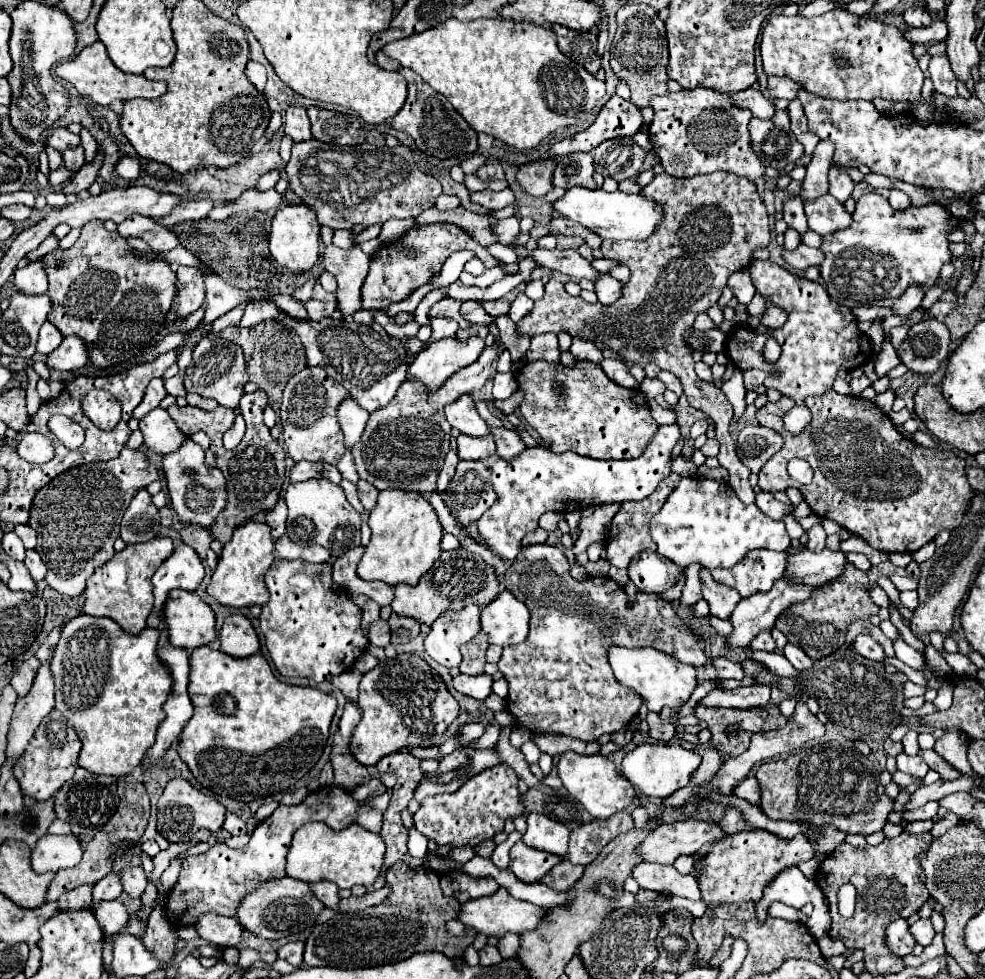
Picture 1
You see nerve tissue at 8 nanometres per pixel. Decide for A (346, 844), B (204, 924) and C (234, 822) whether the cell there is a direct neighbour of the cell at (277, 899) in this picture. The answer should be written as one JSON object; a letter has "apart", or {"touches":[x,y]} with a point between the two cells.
{"A":{"touches":[297,879]},"B":{"touches":[239,922]},"C":"apart"}

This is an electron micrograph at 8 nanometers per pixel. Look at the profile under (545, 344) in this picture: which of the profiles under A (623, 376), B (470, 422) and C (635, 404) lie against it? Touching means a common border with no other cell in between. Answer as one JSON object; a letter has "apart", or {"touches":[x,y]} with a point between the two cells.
{"A":"apart","B":"apart","C":{"touches":[543,359]}}

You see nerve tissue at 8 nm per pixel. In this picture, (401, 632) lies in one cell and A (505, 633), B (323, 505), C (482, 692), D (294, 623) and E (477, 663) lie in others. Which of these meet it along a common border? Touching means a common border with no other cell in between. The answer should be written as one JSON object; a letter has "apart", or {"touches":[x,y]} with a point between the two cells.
{"A":"apart","B":"apart","C":"apart","D":"apart","E":"apart"}

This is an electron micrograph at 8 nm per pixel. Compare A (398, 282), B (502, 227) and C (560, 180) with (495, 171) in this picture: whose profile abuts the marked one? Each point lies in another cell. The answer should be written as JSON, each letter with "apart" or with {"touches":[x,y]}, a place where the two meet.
{"A":"apart","B":"apart","C":"apart"}

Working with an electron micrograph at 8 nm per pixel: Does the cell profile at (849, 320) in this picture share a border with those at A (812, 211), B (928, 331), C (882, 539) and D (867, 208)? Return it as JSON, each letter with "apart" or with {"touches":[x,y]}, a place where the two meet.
{"A":"apart","B":"apart","C":{"touches":[817,394]},"D":{"touches":[827,292]}}

